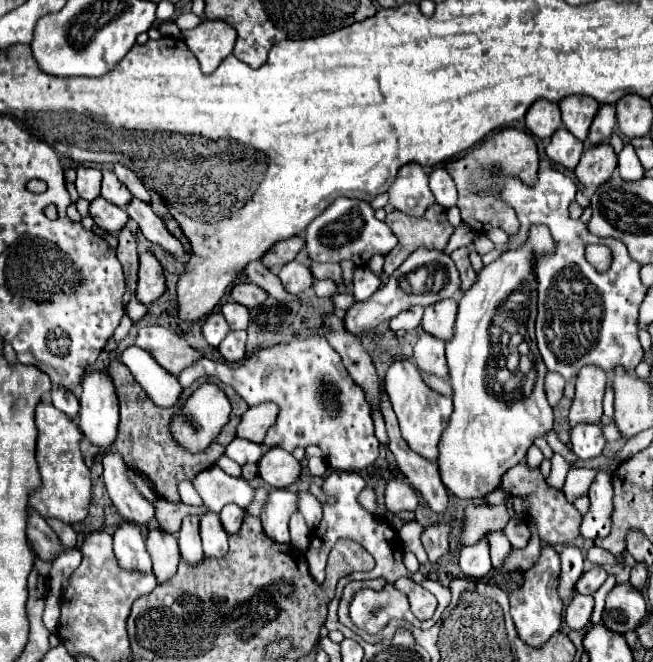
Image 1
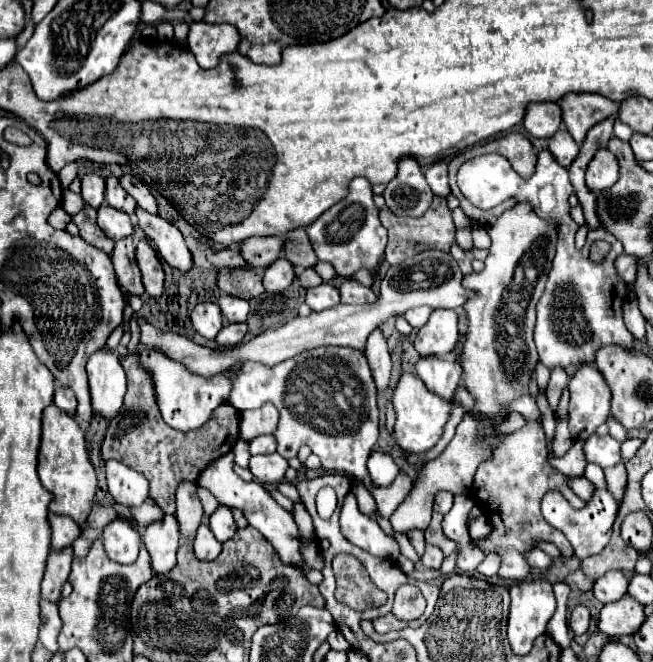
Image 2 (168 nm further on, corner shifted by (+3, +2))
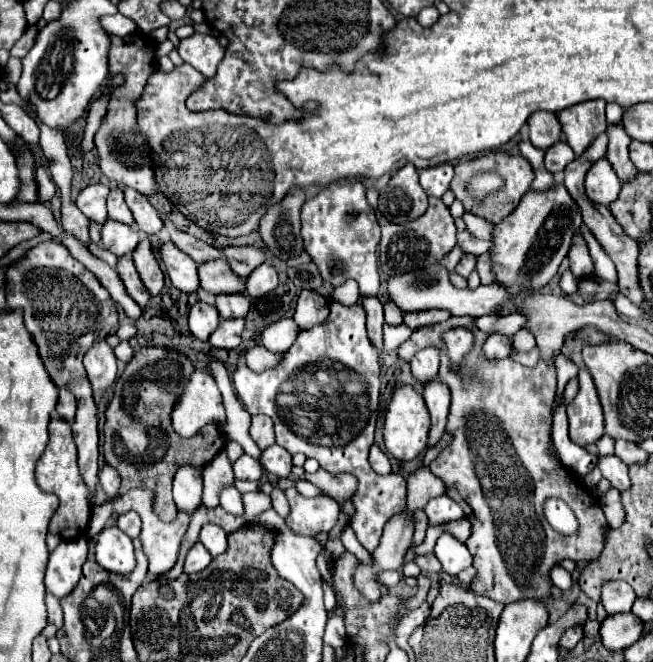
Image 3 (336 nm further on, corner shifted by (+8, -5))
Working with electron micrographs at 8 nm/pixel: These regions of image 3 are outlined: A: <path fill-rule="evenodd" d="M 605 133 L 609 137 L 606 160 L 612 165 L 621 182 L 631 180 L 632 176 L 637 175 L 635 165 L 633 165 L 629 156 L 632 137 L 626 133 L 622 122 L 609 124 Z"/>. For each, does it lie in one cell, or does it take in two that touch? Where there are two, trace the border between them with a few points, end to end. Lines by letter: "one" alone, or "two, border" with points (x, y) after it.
A: one

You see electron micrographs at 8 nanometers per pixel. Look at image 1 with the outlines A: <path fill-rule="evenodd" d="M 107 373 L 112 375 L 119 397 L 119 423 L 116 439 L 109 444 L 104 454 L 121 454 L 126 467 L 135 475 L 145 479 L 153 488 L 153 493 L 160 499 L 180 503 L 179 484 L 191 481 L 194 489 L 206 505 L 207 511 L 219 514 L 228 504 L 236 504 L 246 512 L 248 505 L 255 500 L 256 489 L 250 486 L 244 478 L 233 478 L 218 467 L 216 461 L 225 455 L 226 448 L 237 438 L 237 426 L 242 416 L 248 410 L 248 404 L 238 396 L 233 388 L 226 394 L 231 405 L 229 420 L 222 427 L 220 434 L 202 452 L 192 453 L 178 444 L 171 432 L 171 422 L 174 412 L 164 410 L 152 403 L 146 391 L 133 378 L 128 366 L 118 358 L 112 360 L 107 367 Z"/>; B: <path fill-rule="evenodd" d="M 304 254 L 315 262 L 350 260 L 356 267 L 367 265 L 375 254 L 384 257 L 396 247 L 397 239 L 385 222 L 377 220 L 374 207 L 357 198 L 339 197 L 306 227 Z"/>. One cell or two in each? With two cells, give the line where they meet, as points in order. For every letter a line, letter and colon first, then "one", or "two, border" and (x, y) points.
A: two, border (214, 462), (209, 468), (203, 469), (191, 481)
B: one

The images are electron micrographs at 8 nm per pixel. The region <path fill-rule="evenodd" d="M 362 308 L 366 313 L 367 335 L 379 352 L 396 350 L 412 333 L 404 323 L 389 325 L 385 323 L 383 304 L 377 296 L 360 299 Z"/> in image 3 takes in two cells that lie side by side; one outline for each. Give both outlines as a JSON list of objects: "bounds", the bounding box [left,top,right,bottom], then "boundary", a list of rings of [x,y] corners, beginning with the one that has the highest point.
[{"bounds":[360,296,385,352],"boundary":[[[377,296],[363,297],[360,299],[360,303],[366,313],[367,335],[376,349],[379,349],[379,352],[382,352],[383,326],[385,324],[383,304]]]},{"bounds":[383,323,412,351],"boundary":[[[385,323],[383,326],[383,351],[396,350],[400,344],[404,343],[410,337],[411,333],[412,330],[404,323],[400,325]]]}]

